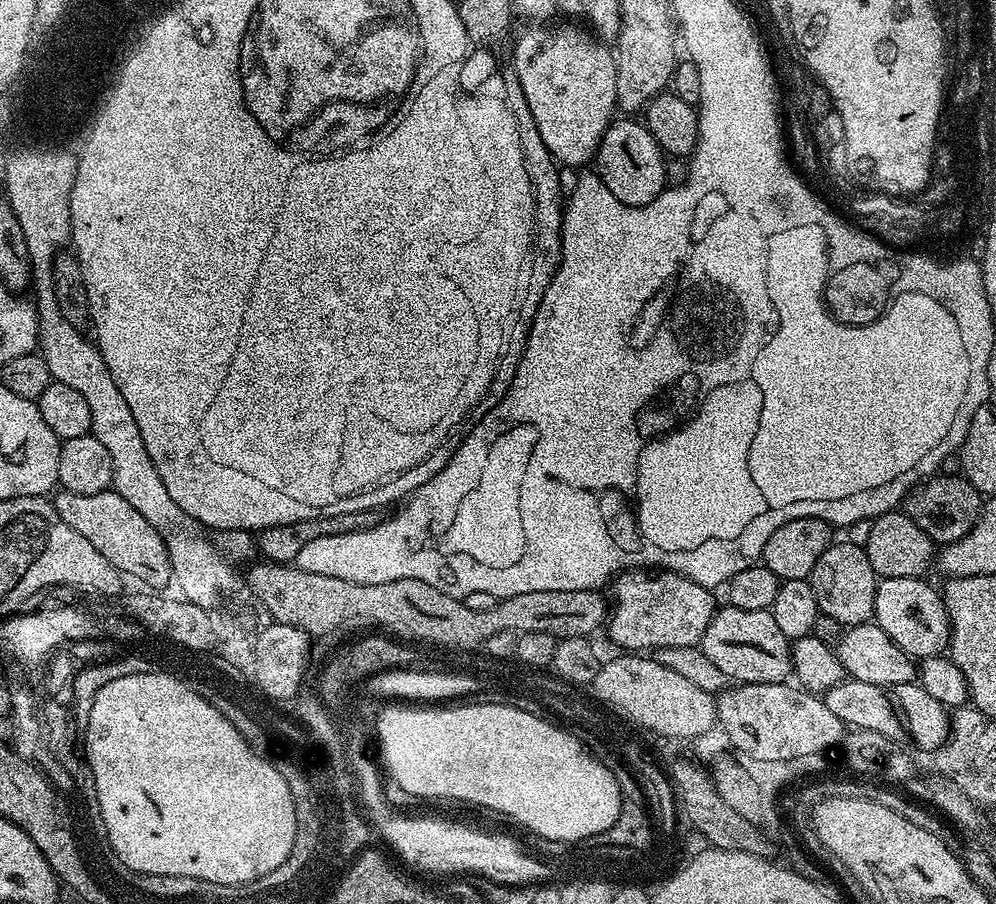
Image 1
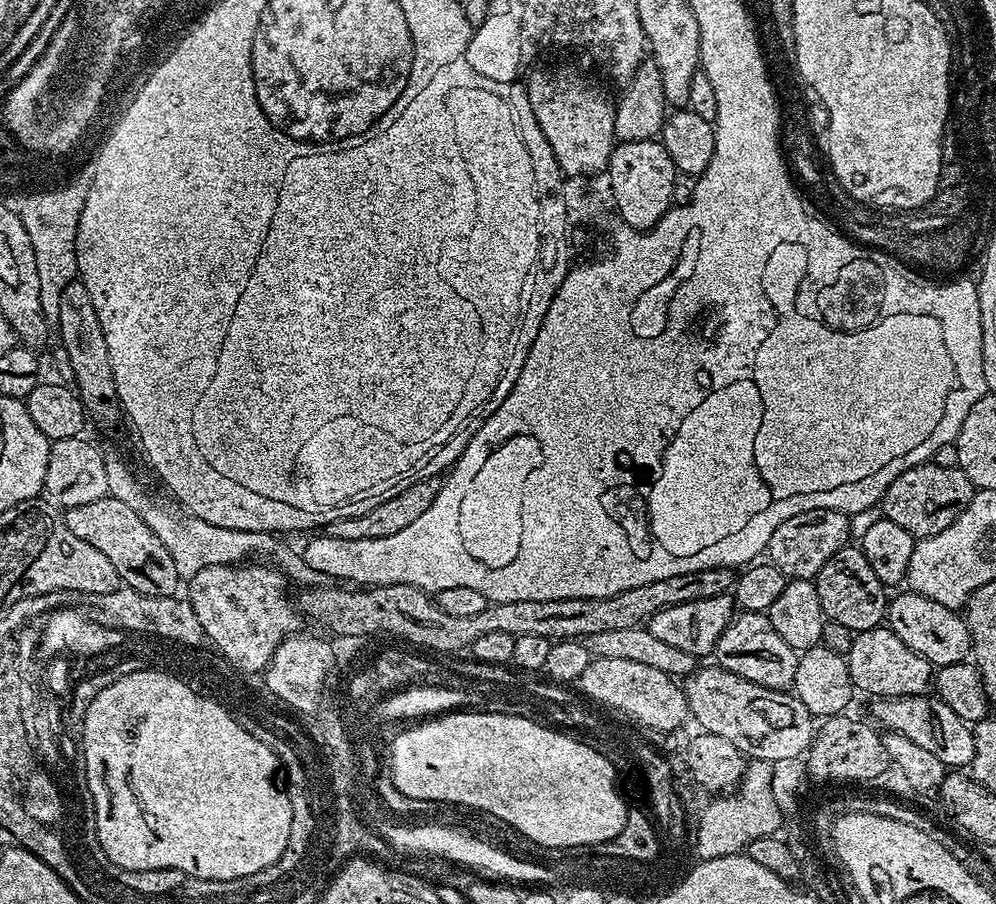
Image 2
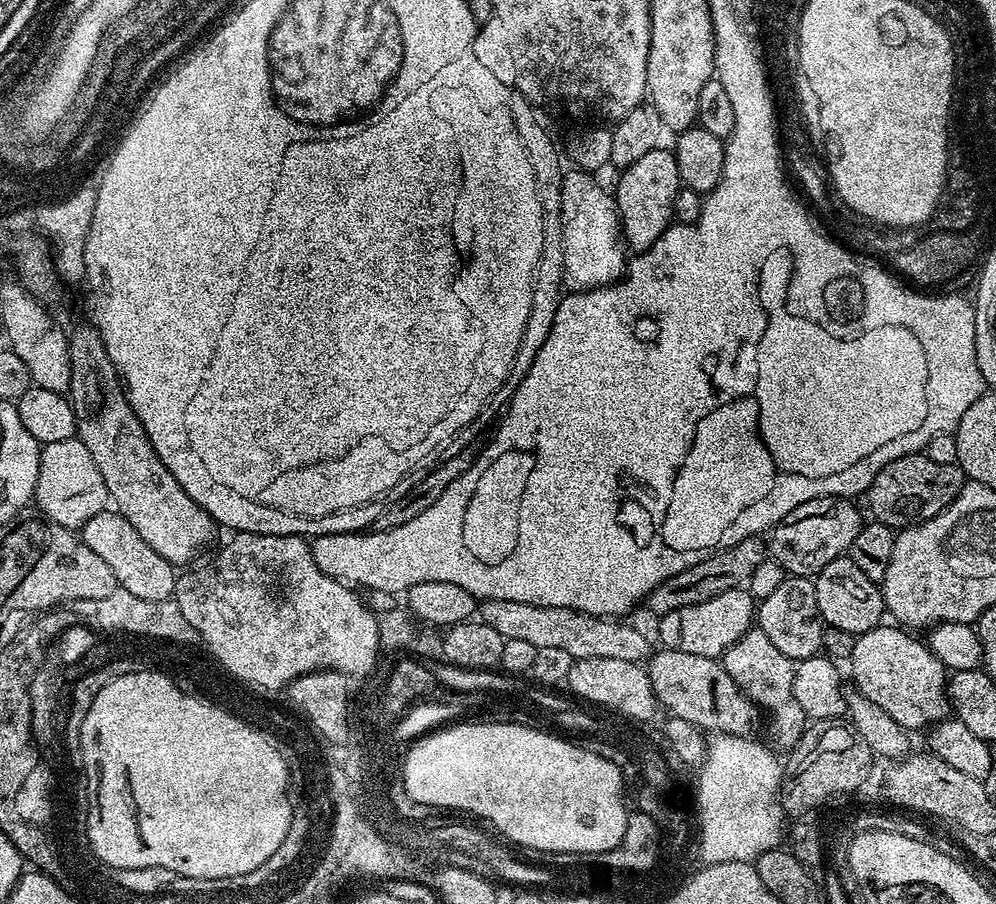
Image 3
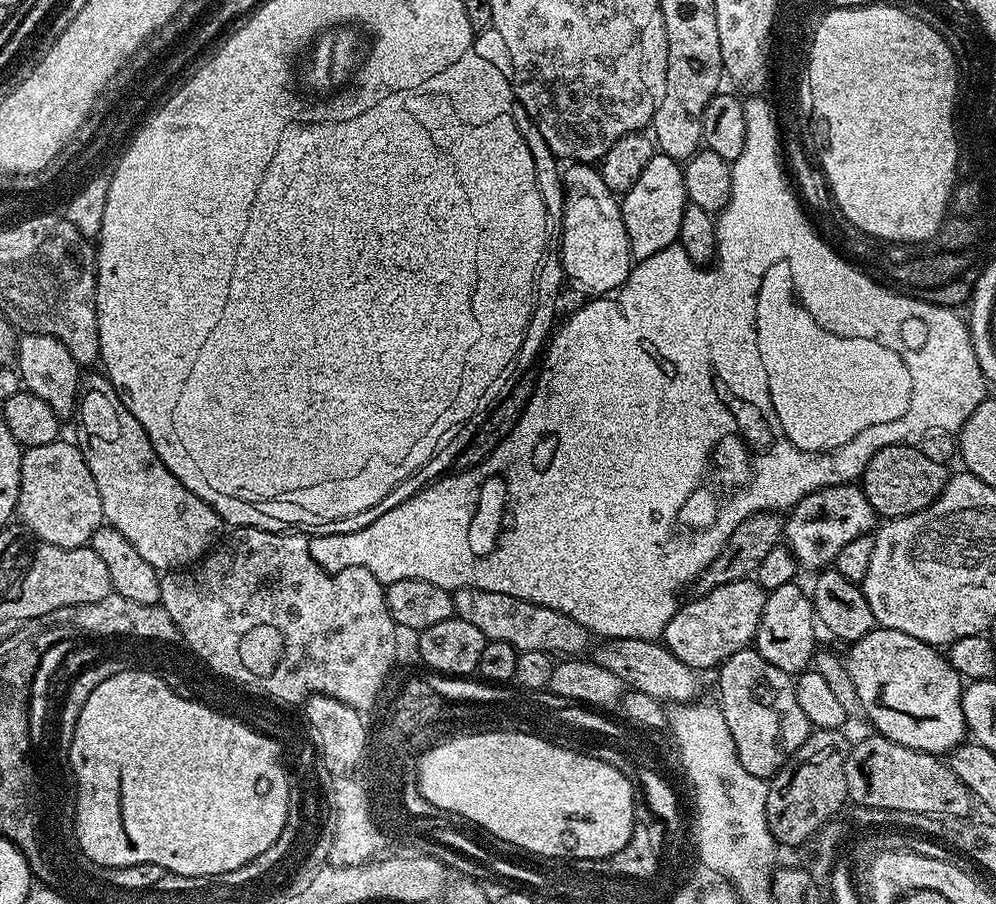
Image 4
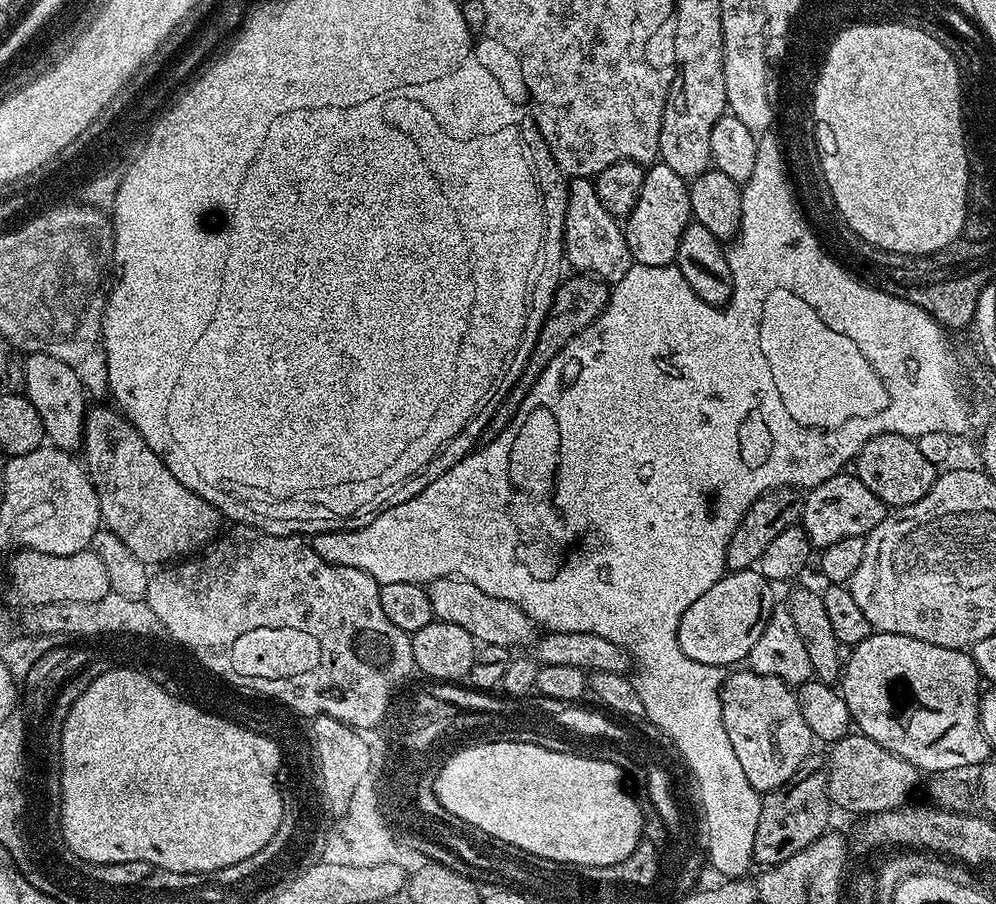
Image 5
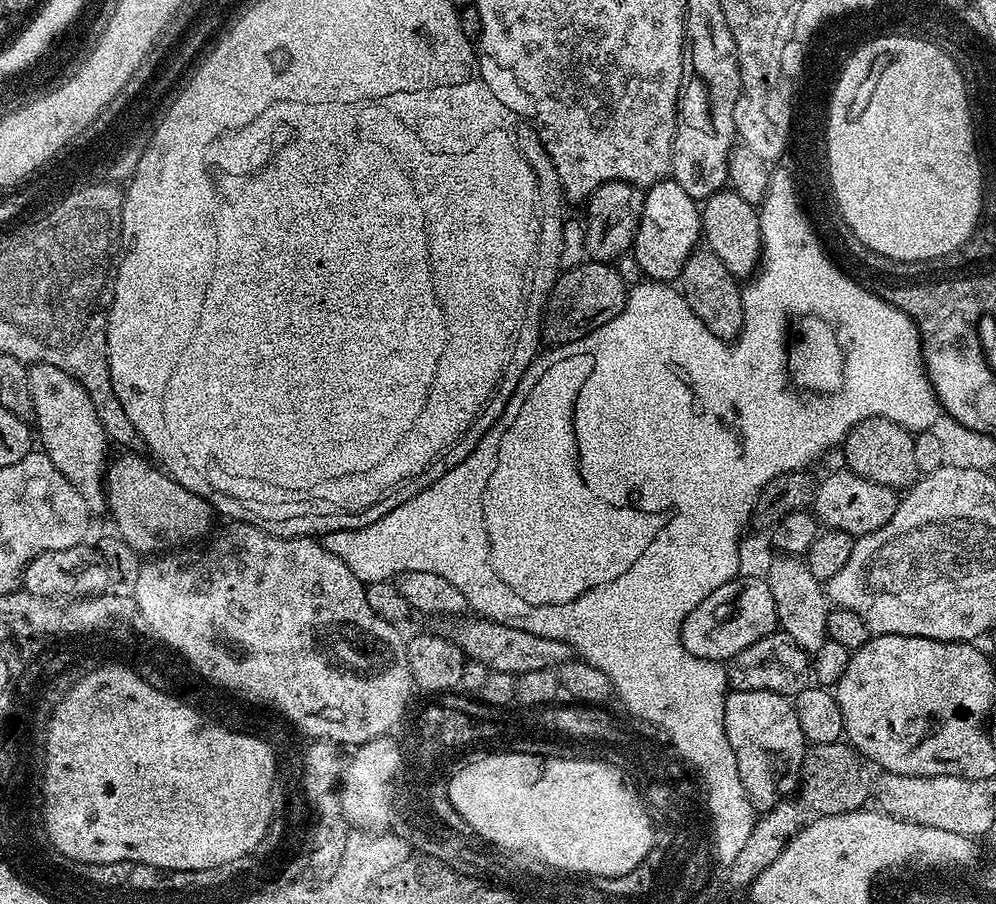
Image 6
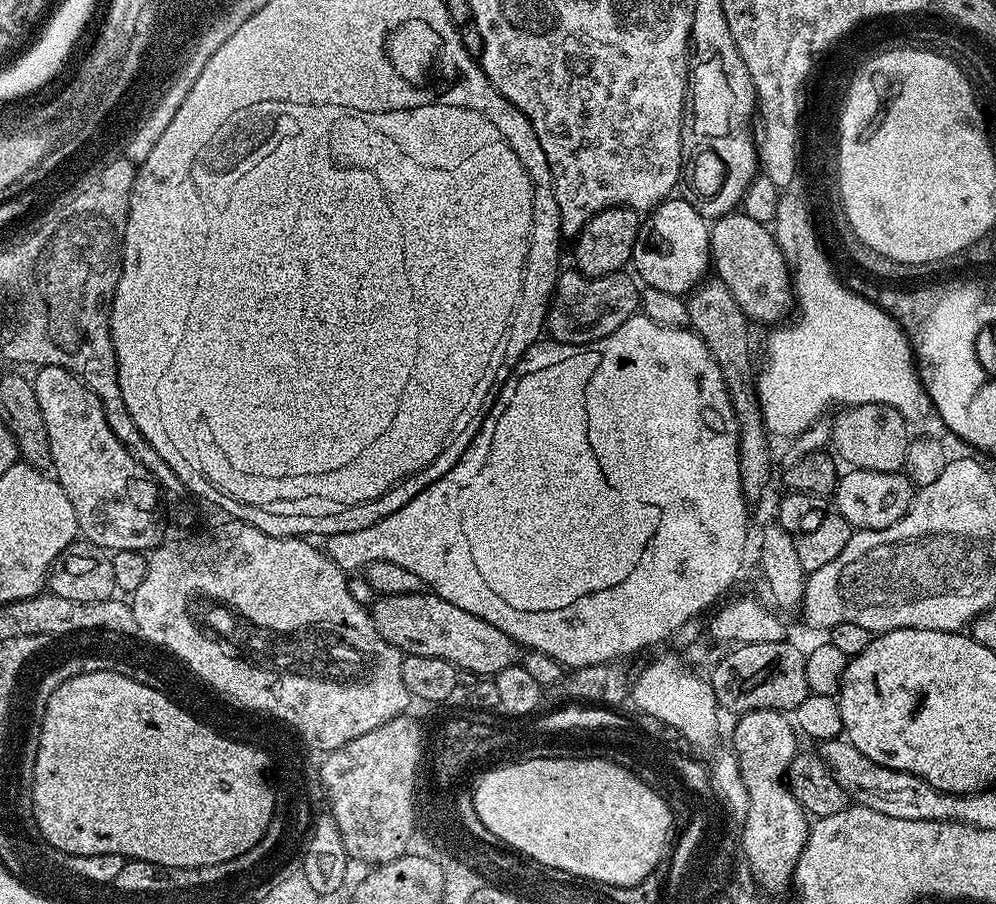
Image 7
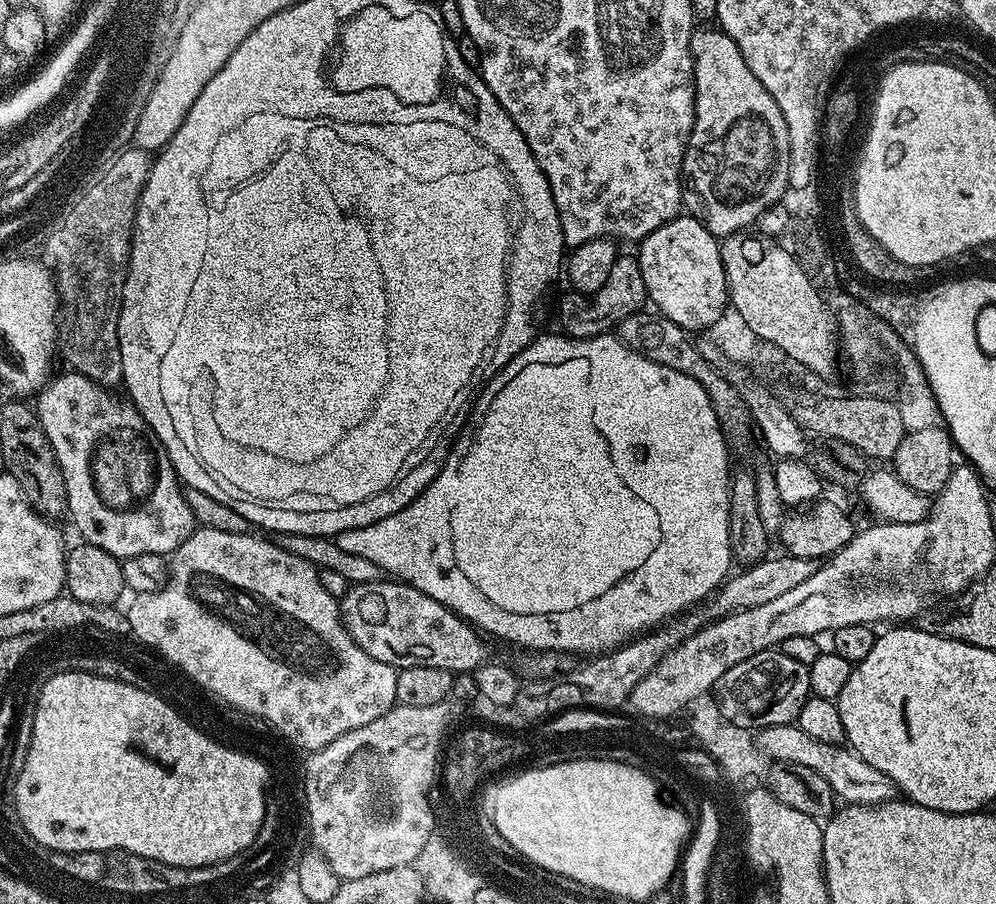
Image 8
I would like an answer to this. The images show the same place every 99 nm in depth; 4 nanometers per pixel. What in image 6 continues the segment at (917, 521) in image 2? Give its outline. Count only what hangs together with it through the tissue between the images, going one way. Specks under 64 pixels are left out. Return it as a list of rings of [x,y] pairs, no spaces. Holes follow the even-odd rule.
[[[866,418],[855,424],[842,441],[847,471],[882,486],[907,490],[916,483],[920,472],[914,458],[915,440],[909,429],[898,426],[890,418]]]

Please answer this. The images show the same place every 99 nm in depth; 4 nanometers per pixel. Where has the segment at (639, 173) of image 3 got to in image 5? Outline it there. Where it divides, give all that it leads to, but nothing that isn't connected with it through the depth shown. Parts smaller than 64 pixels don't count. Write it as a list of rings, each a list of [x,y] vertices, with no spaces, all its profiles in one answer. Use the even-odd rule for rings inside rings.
[[[663,162],[653,163],[645,171],[638,202],[623,225],[625,240],[635,263],[642,266],[666,266],[675,261],[683,231],[692,220],[689,187],[689,181],[674,174],[674,170],[670,170],[670,166]]]

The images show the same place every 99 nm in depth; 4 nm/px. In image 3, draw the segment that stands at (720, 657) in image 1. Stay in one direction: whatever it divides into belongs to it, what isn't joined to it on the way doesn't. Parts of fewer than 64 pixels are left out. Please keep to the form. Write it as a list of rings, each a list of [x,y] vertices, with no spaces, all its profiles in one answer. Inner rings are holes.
[[[758,626],[748,629],[748,632],[739,640],[734,642],[734,646],[730,646],[730,650],[726,650],[722,657],[722,663],[726,674],[730,674],[730,678],[734,678],[734,682],[744,691],[756,707],[766,713],[766,728],[768,724],[768,736],[771,747],[776,750],[791,750],[800,742],[800,735],[804,733],[806,727],[806,717],[802,706],[798,706],[798,698],[794,698],[794,661],[786,658],[786,654],[774,646],[774,642],[770,642],[770,638],[766,638],[766,634]]]

